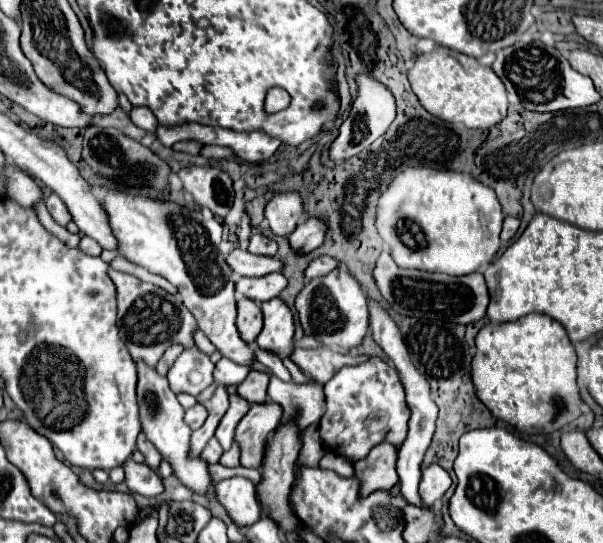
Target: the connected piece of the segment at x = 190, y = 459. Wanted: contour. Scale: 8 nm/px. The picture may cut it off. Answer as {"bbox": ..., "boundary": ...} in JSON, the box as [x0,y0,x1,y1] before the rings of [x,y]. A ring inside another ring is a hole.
{"bbox":[137,362,213,496],"boundary":[[[137,362],[137,372],[139,372],[139,380],[137,380],[137,404],[139,404],[139,420],[141,420],[141,430],[145,432],[145,436],[149,438],[149,442],[153,446],[157,446],[157,450],[161,452],[161,456],[171,464],[173,474],[179,478],[179,482],[189,488],[195,494],[205,496],[209,492],[209,488],[213,486],[211,474],[209,474],[209,464],[201,458],[201,456],[191,456],[191,428],[183,422],[183,406],[177,402],[175,394],[171,392],[167,378],[159,376],[155,372],[155,368],[149,368],[147,364]]]}

